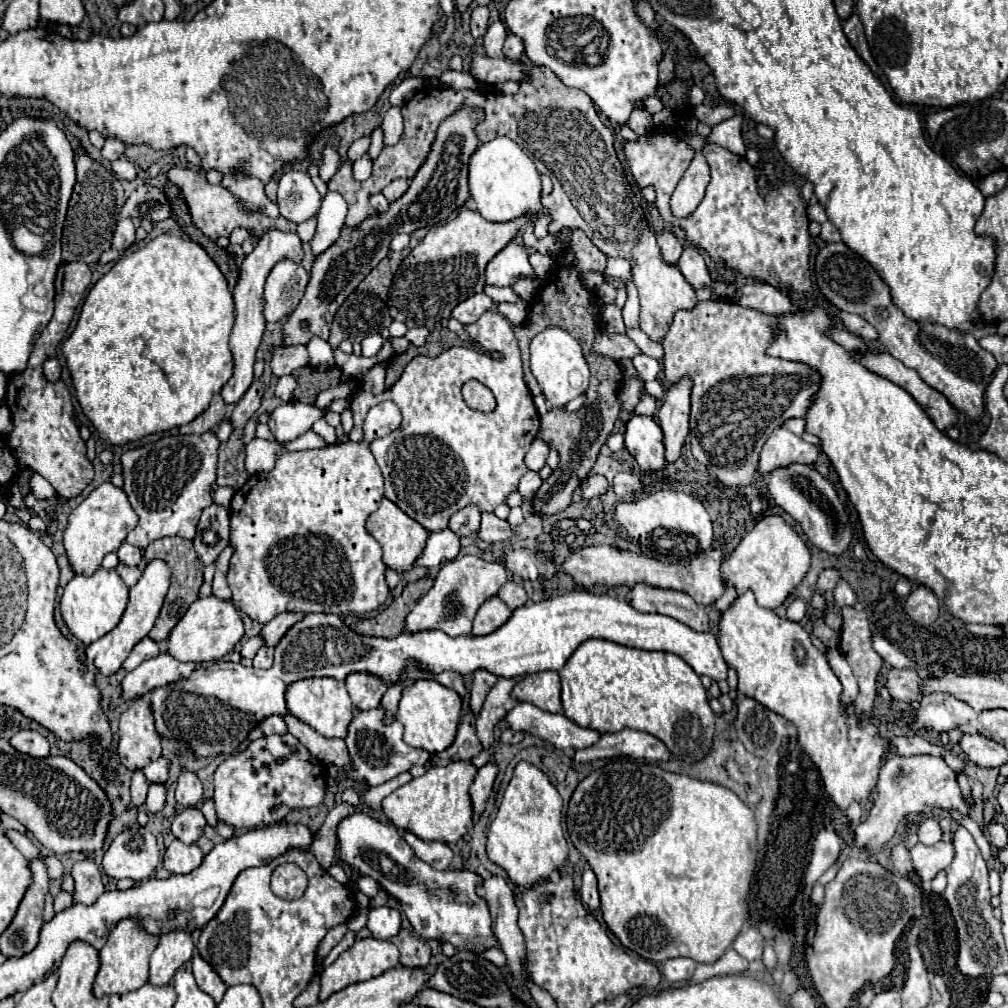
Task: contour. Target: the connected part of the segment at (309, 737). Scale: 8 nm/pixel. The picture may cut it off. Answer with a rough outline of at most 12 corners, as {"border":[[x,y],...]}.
{"border":[[283,716],[289,732],[317,760],[351,766],[345,740],[329,740]]}

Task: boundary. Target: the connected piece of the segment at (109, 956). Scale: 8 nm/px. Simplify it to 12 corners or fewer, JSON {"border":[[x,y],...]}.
{"border":[[121,920],[99,952],[93,994],[147,984],[159,938]]}

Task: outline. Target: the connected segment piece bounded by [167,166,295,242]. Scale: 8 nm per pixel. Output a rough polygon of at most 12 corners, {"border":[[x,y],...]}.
{"border":[[199,170],[167,172],[189,214],[207,238],[245,226],[257,242],[269,228],[295,224],[243,212],[227,188]]}

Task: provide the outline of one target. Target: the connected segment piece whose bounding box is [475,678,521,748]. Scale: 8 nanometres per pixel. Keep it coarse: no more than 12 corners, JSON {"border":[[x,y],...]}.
{"border":[[499,678],[475,722],[483,748],[495,728],[515,708],[511,690],[521,678]]}

